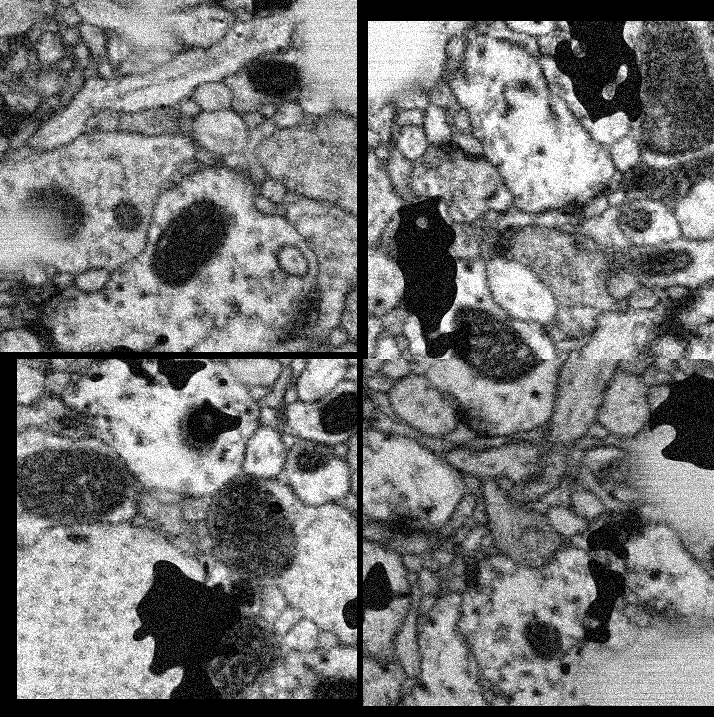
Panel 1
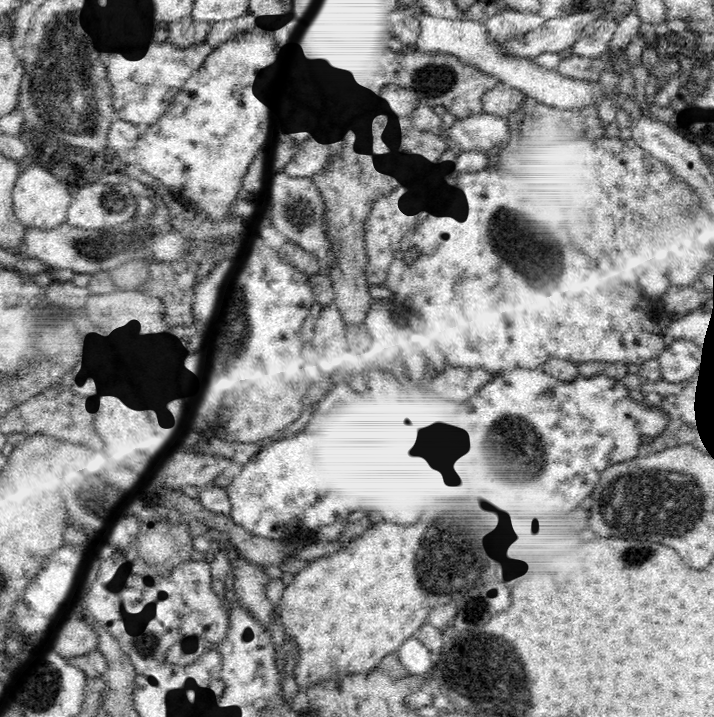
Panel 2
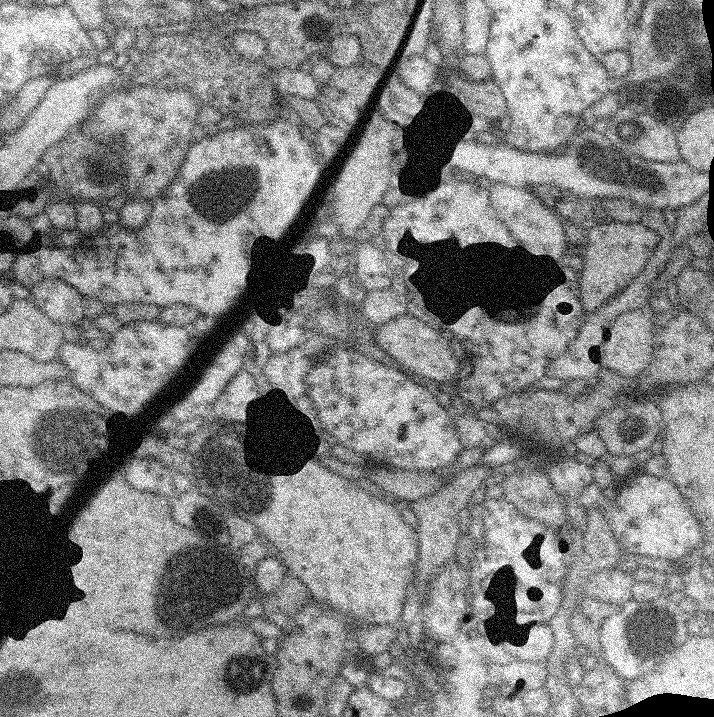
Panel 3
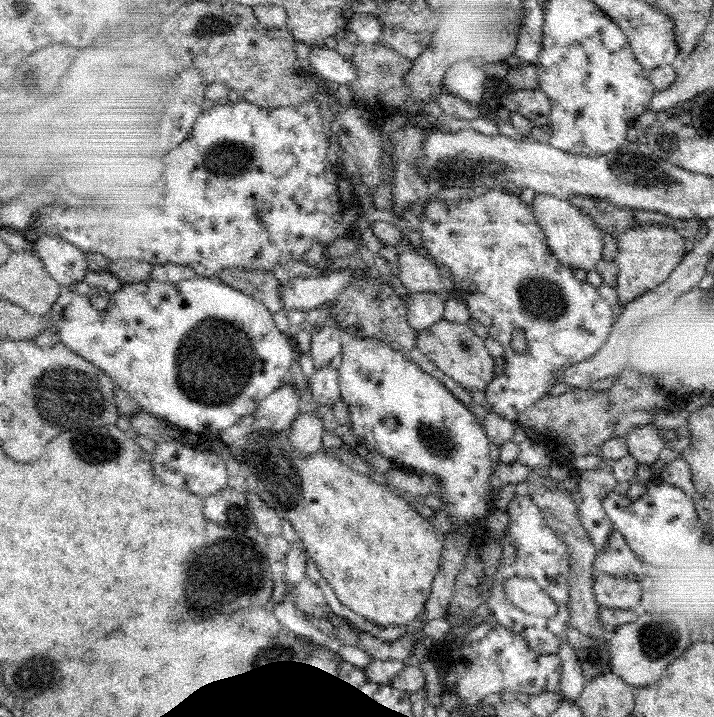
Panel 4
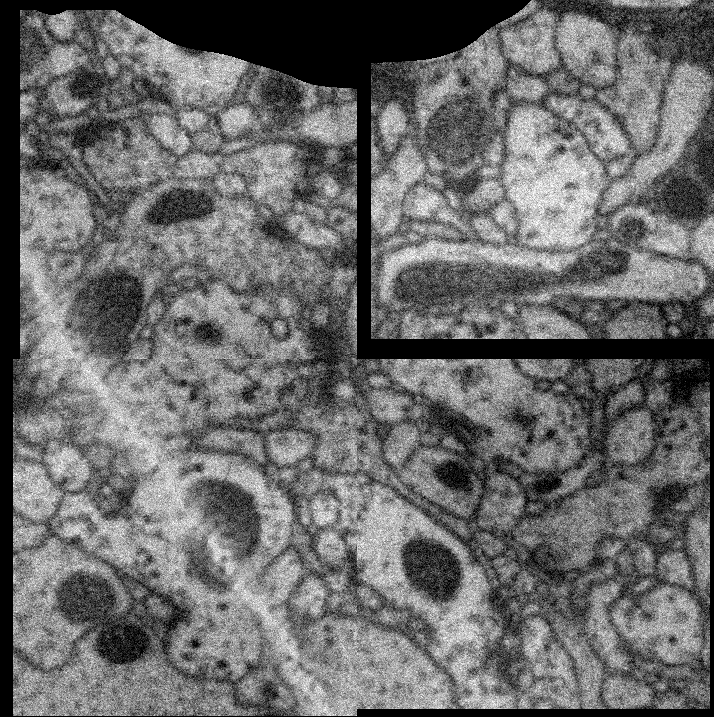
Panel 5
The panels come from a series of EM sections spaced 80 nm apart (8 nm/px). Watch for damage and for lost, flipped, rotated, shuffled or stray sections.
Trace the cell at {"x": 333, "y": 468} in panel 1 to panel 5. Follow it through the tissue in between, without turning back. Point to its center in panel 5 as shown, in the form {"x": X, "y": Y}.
{"x": 310, "y": 600}

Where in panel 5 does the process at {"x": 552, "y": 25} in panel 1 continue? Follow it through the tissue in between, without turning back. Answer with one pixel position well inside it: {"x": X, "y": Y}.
{"x": 531, "y": 44}

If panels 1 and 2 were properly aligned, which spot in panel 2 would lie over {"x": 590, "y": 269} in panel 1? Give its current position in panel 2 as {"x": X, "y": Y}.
{"x": 160, "y": 255}

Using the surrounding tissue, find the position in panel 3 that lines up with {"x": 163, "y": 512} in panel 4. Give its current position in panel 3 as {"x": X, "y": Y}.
{"x": 130, "y": 521}

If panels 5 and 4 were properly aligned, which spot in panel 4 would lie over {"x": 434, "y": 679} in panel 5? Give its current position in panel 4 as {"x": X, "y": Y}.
{"x": 426, "y": 551}

